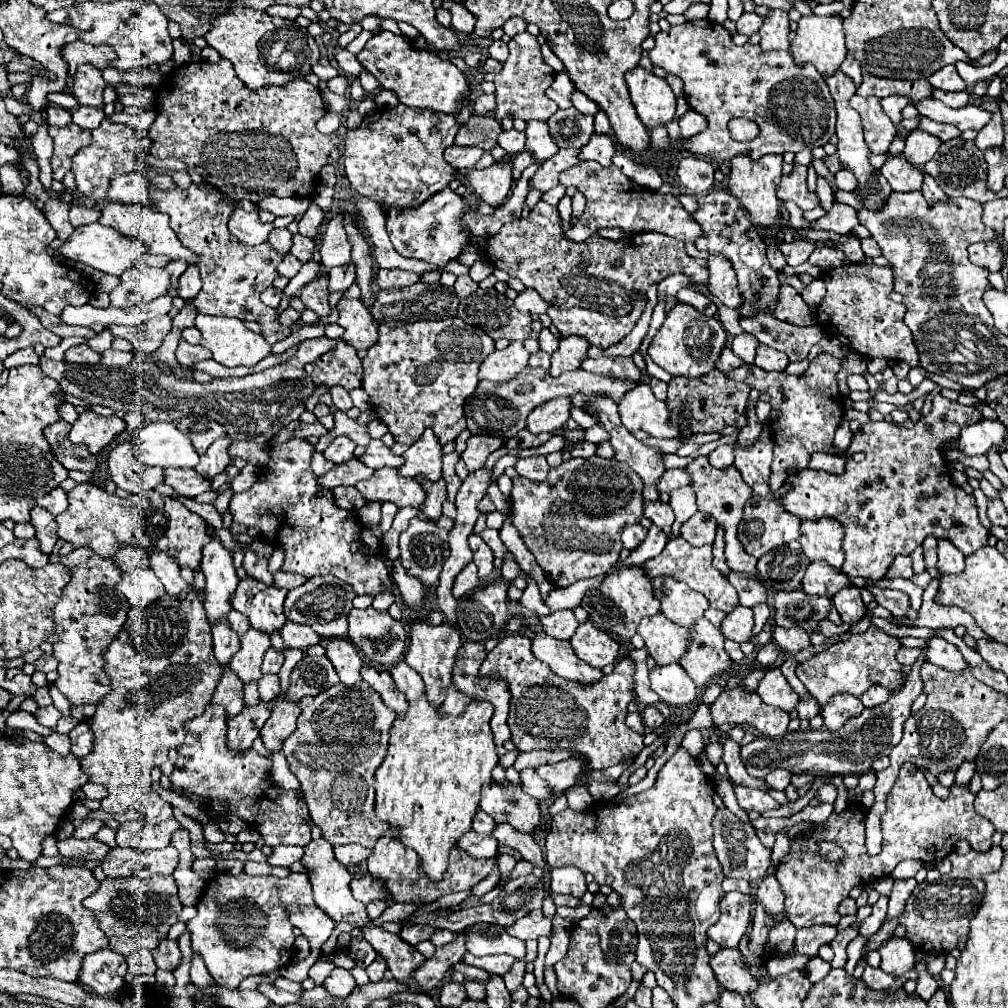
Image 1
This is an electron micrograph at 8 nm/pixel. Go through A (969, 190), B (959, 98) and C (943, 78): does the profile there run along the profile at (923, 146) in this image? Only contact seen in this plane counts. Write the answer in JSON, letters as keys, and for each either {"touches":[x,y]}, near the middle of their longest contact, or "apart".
{"A":{"touches":[932,157]},"B":"apart","C":"apart"}

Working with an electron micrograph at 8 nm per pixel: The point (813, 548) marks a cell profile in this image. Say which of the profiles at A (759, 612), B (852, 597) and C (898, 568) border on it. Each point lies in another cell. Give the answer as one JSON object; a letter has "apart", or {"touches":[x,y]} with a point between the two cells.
{"A":"apart","B":"apart","C":"apart"}

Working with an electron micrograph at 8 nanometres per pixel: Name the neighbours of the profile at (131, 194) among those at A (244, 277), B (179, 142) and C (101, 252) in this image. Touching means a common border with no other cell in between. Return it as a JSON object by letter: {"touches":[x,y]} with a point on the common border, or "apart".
{"A":{"touches":[149,195]},"B":"apart","C":"apart"}

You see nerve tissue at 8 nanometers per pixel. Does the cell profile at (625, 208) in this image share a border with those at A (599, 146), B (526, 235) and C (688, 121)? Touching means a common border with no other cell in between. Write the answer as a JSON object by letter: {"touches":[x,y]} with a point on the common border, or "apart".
{"A":{"touches":[597,162]},"B":{"touches":[656,232]},"C":"apart"}

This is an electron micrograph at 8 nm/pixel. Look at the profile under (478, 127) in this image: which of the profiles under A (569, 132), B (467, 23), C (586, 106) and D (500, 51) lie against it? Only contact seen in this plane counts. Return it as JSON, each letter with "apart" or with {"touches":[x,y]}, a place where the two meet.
{"A":"apart","B":"apart","C":"apart","D":"apart"}

